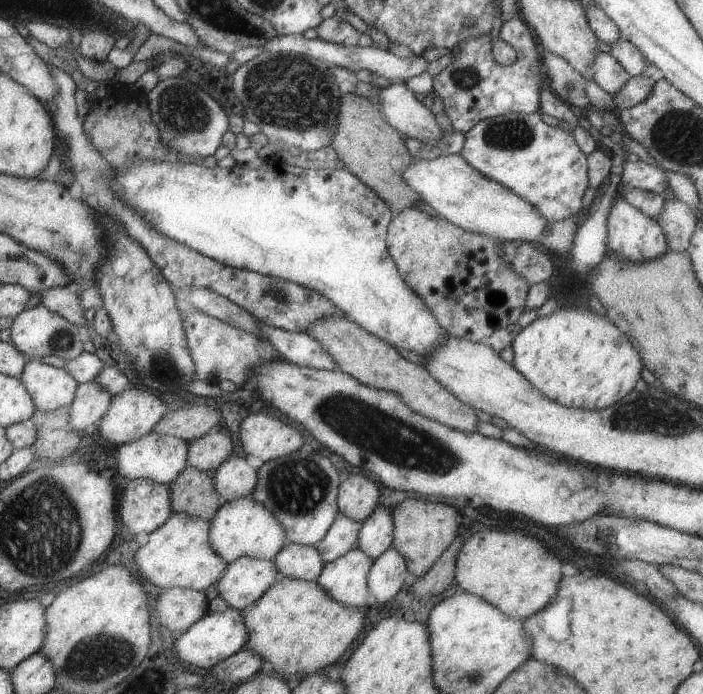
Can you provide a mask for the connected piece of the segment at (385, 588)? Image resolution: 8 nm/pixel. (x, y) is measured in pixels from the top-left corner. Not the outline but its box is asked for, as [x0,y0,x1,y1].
[368,547,408,602]

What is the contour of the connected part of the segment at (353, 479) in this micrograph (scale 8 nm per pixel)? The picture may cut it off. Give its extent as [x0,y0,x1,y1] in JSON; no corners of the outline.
[337,473,380,524]

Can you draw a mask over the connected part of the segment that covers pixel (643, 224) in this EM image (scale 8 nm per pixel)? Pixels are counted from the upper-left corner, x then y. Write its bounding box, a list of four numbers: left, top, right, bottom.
[607,196,669,263]

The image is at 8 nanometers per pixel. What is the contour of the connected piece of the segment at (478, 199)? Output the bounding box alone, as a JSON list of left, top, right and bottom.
[403,154,583,256]

